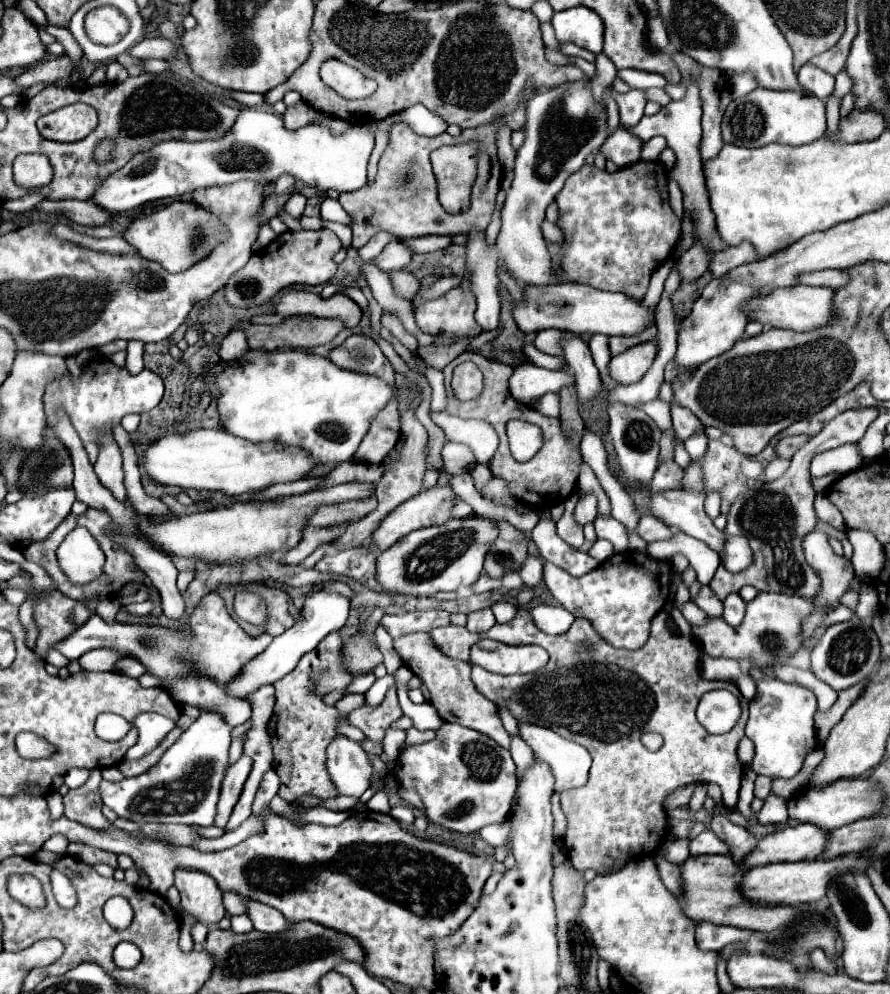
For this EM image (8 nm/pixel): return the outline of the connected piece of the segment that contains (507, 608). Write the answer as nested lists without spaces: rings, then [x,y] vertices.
[[[505,601],[497,602],[492,606],[491,609],[494,613],[497,623],[501,624],[511,621],[517,613],[517,608],[511,603]]]

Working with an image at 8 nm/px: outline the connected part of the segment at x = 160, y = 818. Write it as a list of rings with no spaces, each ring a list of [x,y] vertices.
[[[202,711],[202,717],[180,735],[156,767],[148,769],[144,775],[122,779],[118,783],[102,781],[102,803],[116,811],[118,817],[136,823],[186,823],[196,827],[212,827],[220,785],[228,769],[230,731],[232,727],[220,723],[216,715],[204,715]]]

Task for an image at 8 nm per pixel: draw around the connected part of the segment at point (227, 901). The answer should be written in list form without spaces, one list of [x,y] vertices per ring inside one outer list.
[[[224,893],[224,907],[230,915],[240,915],[240,913],[244,913],[244,897]]]

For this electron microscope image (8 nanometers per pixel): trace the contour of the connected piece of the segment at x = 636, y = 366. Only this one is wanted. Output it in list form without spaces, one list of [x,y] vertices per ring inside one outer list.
[[[640,343],[616,357],[612,357],[608,365],[608,373],[612,381],[620,385],[632,385],[638,383],[646,371],[650,369],[652,361],[656,357],[656,343]]]

